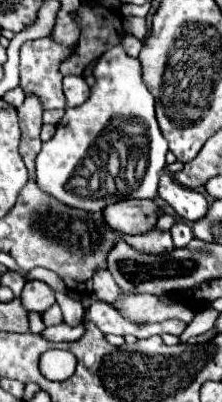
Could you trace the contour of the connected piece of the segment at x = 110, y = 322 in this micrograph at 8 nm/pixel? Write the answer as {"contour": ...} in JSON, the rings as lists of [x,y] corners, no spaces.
{"contour":[[[94,301],[86,313],[96,327],[102,333],[114,333],[114,335],[134,335],[138,339],[142,337],[150,337],[150,335],[162,335],[162,333],[170,333],[170,335],[182,335],[182,331],[186,329],[186,323],[182,321],[162,321],[162,323],[154,323],[154,325],[130,325],[112,305],[106,305],[104,301]]]}

